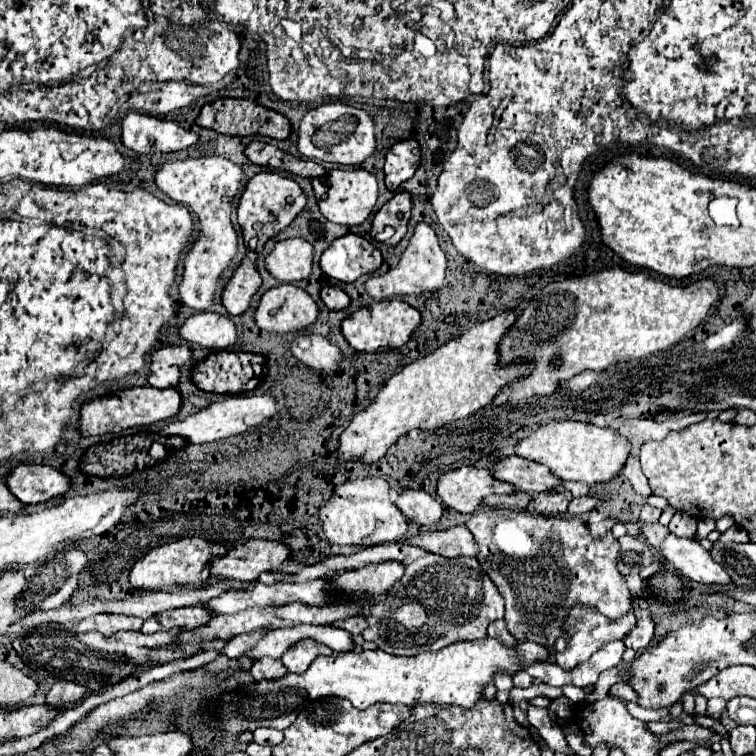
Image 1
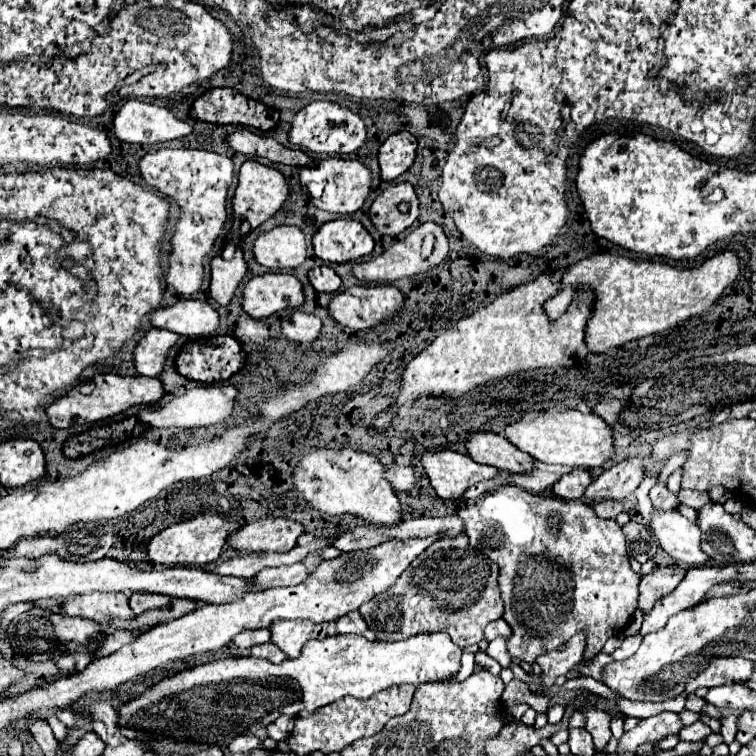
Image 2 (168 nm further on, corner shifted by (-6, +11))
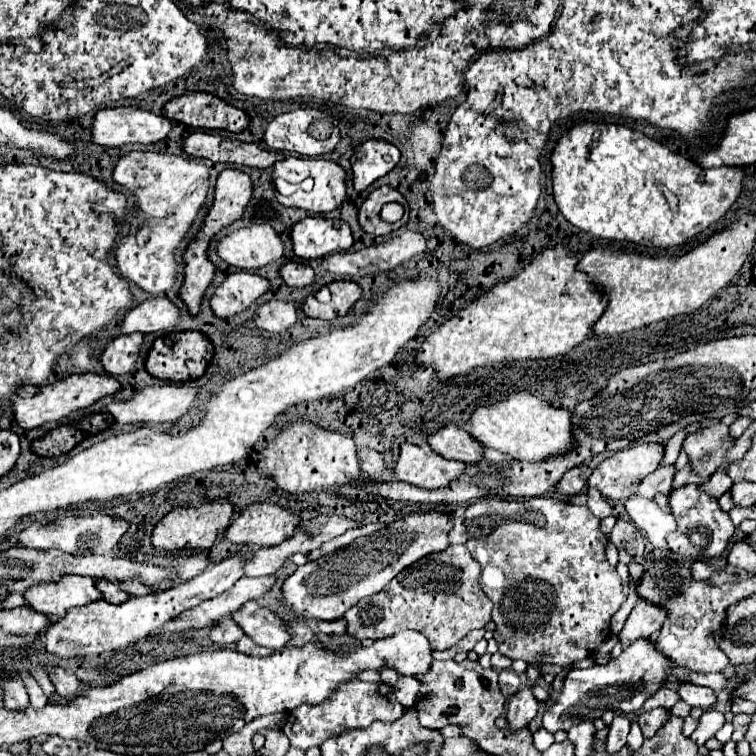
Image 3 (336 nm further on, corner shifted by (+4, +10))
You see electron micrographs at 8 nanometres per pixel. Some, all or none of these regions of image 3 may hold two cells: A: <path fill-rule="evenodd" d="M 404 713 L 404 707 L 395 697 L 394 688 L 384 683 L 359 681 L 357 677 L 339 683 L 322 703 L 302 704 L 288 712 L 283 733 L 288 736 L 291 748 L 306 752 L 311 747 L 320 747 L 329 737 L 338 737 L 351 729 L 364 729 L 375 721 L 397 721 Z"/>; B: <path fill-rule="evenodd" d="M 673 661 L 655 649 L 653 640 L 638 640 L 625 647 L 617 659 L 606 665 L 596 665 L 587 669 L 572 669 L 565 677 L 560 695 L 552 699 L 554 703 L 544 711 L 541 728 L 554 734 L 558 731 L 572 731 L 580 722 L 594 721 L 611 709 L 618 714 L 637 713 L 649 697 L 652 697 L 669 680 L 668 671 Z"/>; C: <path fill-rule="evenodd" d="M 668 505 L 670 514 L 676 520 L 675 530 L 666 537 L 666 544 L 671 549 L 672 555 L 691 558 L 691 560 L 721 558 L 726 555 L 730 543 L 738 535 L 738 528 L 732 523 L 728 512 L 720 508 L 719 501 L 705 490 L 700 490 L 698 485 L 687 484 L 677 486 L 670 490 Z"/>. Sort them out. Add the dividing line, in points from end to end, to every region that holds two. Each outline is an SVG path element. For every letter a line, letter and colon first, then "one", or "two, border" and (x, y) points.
A: one
B: one
C: one

